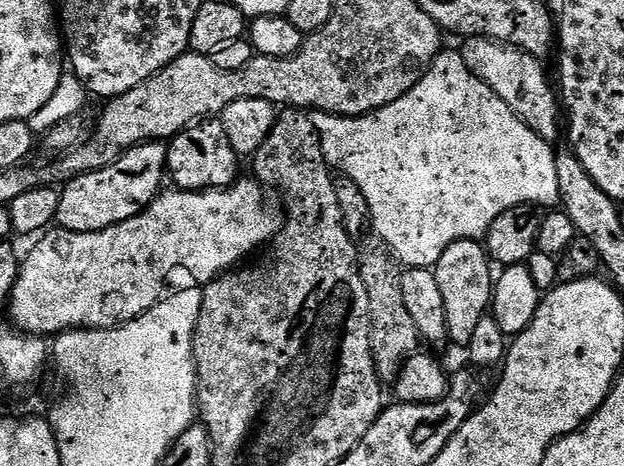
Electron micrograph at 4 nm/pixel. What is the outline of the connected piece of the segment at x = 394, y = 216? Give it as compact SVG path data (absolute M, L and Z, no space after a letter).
M443 51L439 53L430 70L424 75L424 79L420 79L420 83L416 83L416 87L412 87L412 91L408 91L408 95L396 99L396 103L388 103L388 107L380 107L374 113L365 113L363 117L337 117L335 113L315 112L313 118L316 123L316 131L320 135L322 150L331 170L337 171L339 174L341 174L340 172L347 173L350 176L347 178L353 185L360 187L364 199L368 199L373 232L381 241L385 241L390 252L406 269L433 269L438 264L440 255L444 255L444 251L452 243L485 238L488 227L492 227L492 219L496 219L496 215L504 215L504 211L508 211L508 207L517 205L554 207L559 204L560 175L556 175L554 145L549 140L542 138L528 123L522 121L516 111L488 83L474 75L462 58L461 52Z

